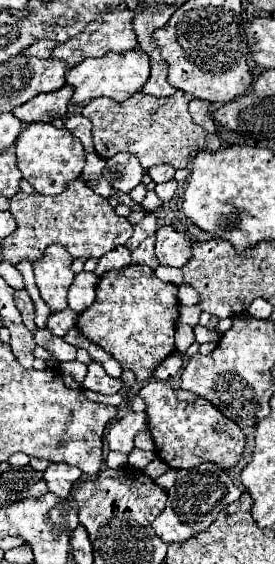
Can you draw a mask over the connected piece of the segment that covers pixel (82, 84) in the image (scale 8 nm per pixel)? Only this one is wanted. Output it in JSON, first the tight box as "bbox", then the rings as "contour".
{"bbox":[66,47,150,103],"contour":[[[138,47],[126,53],[110,53],[100,59],[84,59],[66,73],[66,83],[74,87],[72,103],[86,103],[96,97],[110,97],[118,103],[140,91],[150,77],[150,57]]]}

